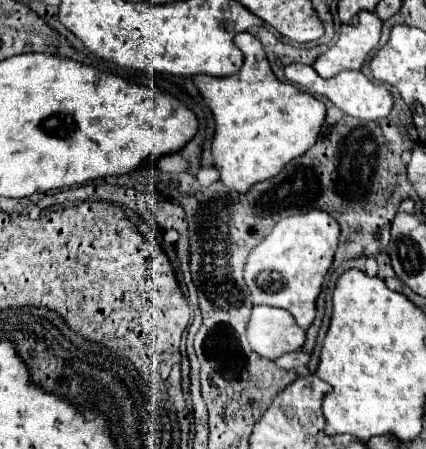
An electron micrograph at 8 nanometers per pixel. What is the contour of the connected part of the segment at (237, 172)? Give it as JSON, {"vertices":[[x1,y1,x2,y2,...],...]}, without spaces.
{"vertices":[[239,33,235,35,235,45,241,49,245,57,243,67,237,75,231,75,227,79,213,79,207,75,199,75,193,77,193,83,199,89,205,105,213,113,215,135,211,143,211,153,213,153,213,167,219,171,219,181,237,193,245,193,255,183,275,177,291,159,303,155,315,143,325,119,325,105,317,101,313,95,299,91,295,85,279,81,273,75,265,51,255,35]]}

